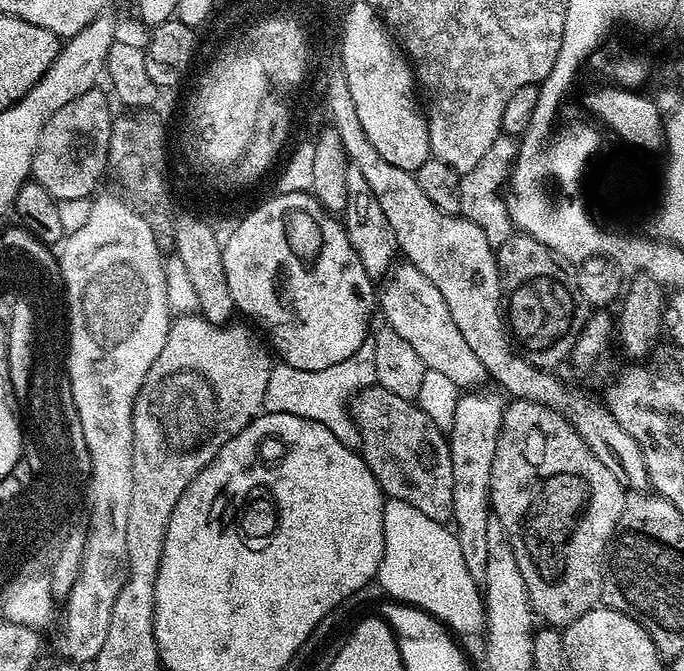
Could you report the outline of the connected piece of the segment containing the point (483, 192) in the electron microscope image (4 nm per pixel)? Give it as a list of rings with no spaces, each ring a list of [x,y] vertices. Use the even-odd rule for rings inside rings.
[[[500,135],[482,154],[482,162],[474,166],[474,170],[463,173],[460,178],[460,209],[459,215],[465,216],[493,246],[499,246],[508,241],[513,235],[514,225],[512,216],[508,213],[508,200],[506,199],[506,189],[509,187],[512,178],[512,169],[516,167],[516,156],[520,153],[520,145],[513,137]],[[505,192],[505,196],[504,196]]]

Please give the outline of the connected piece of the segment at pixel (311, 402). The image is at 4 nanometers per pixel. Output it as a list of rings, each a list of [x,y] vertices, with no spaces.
[[[367,340],[342,362],[320,371],[298,370],[283,362],[275,363],[270,369],[266,384],[263,411],[293,414],[294,417],[318,421],[348,449],[358,450],[361,444],[361,432],[352,420],[348,405],[357,392],[371,388],[377,383],[375,351],[374,342]]]

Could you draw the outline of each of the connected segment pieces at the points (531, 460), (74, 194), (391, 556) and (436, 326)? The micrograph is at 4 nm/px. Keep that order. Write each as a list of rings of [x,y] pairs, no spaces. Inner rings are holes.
[[[512,400],[504,409],[504,421],[498,434],[498,446],[494,450],[494,466],[490,470],[490,490],[492,491],[492,511],[495,519],[500,520],[506,530],[508,541],[514,550],[514,558],[518,558],[518,570],[522,574],[522,582],[526,582],[526,594],[533,613],[539,619],[541,616],[544,619],[541,621],[545,625],[563,630],[578,618],[582,618],[582,614],[597,607],[600,604],[600,584],[604,581],[602,565],[606,560],[606,549],[618,526],[618,518],[622,518],[626,489],[618,482],[618,478],[614,478],[614,474],[610,474],[610,470],[606,470],[602,462],[598,462],[598,458],[594,458],[590,446],[586,446],[578,430],[574,430],[574,426],[570,426],[570,422],[552,408],[547,408],[538,402]]]
[[[99,87],[91,88],[74,102],[66,102],[66,106],[62,106],[62,110],[58,110],[58,114],[54,114],[50,122],[46,122],[42,138],[38,138],[38,150],[34,154],[31,179],[39,183],[57,202],[66,199],[89,199],[97,191],[95,188],[99,186],[100,179],[109,171],[108,151],[114,111],[112,112],[111,106],[108,105],[109,93],[100,91]]]
[[[385,507],[384,553],[378,581],[393,601],[428,612],[453,633],[476,632],[485,627],[482,590],[466,570],[455,531],[447,523],[426,518],[422,510]]]
[[[400,262],[391,269],[390,275],[378,290],[378,308],[385,318],[387,327],[394,329],[422,358],[423,364],[431,372],[440,373],[461,390],[477,387],[487,377],[480,360],[462,337],[450,316],[450,310],[442,294],[422,270],[413,264]]]

